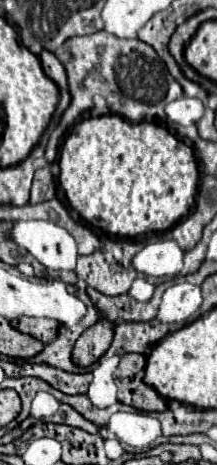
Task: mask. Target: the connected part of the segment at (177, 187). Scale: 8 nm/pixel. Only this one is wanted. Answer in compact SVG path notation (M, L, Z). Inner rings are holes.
M101 115L85 119L73 127L59 155L59 185L69 205L91 227L113 237L133 239L143 233L163 233L175 227L195 203L199 169L191 147L185 147L165 127L155 123L129 123L119 115Z

